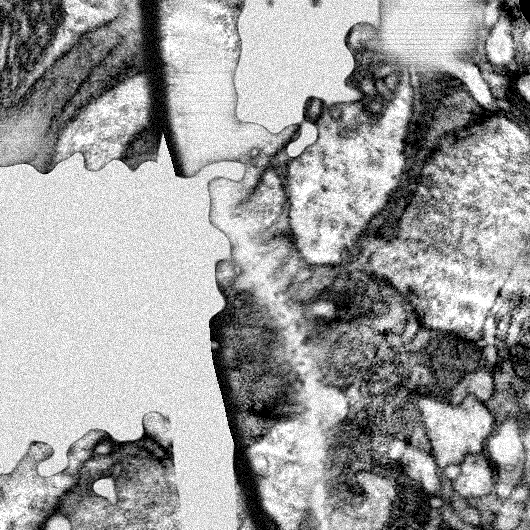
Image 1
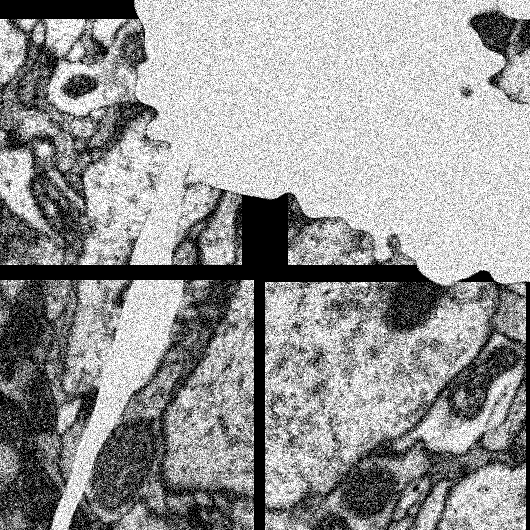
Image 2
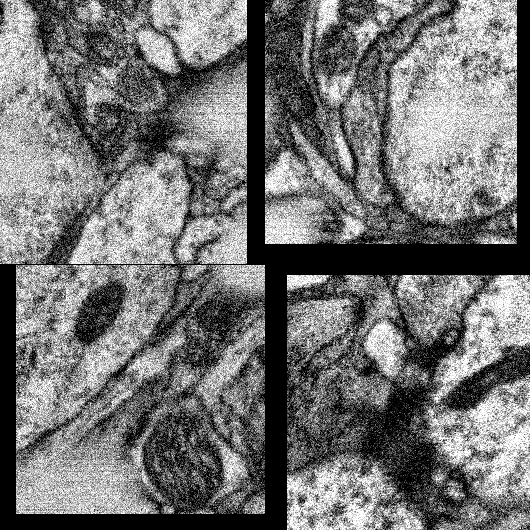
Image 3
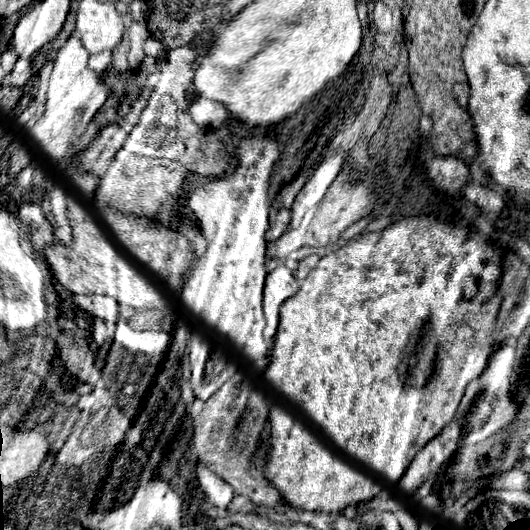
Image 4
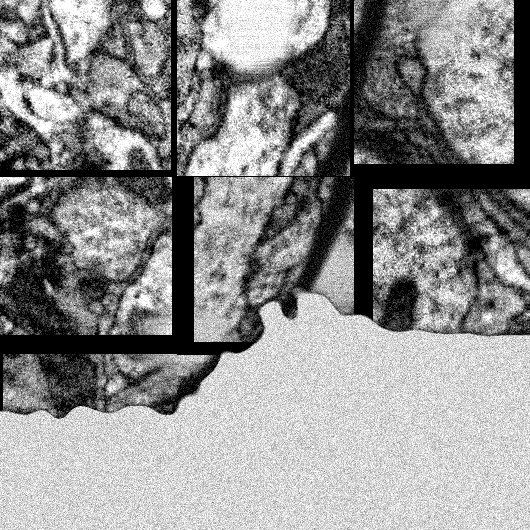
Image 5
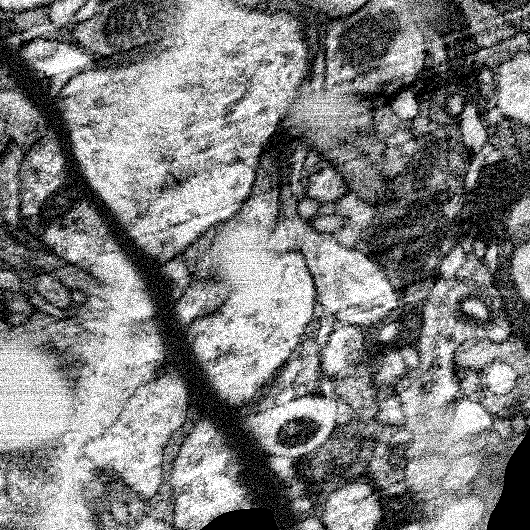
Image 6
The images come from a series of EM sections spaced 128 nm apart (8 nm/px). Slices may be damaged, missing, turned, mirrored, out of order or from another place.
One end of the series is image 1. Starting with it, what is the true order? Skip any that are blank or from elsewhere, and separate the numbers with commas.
1, 3, 4, 5, 2, 6

